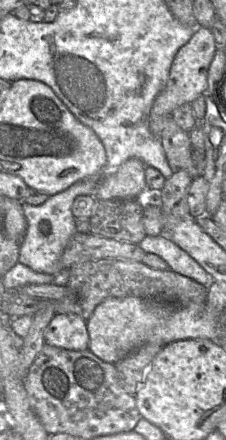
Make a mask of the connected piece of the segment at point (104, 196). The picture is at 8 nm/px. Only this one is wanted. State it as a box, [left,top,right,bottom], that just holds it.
[95,158,151,200]

